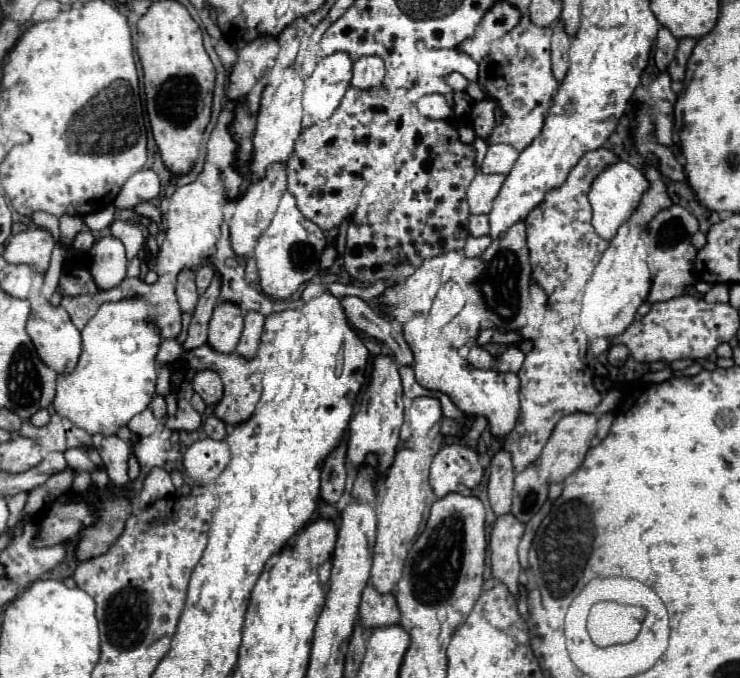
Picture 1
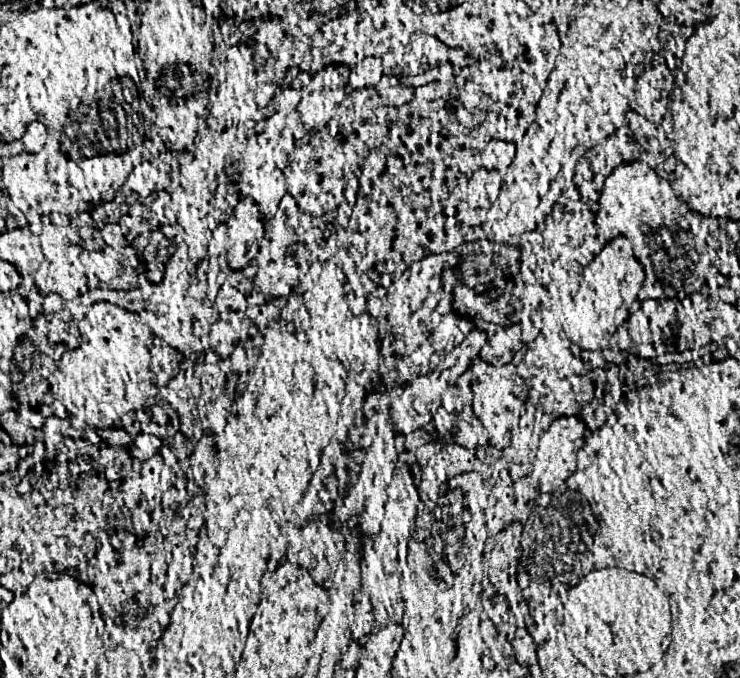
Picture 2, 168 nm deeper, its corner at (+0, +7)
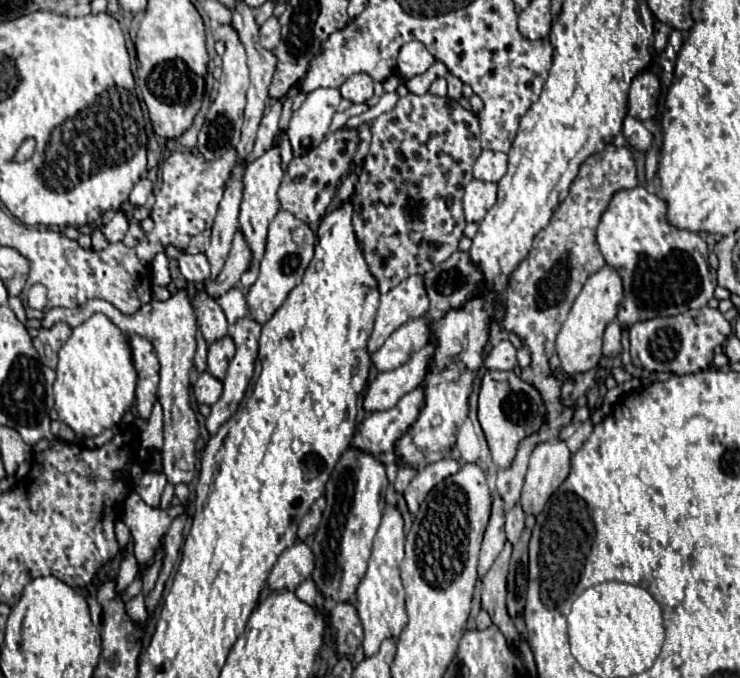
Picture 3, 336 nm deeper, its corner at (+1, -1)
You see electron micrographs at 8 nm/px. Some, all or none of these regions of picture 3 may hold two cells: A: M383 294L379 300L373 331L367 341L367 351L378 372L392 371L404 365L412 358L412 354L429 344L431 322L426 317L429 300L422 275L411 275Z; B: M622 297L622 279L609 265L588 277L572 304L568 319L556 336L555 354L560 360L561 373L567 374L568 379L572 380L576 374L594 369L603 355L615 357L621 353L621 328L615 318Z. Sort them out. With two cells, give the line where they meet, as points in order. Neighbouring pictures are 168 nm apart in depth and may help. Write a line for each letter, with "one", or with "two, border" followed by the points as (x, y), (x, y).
A: two, border (425, 316), (423, 315), (402, 324), (370, 354)
B: two, border (614, 320), (610, 320), (605, 325), (602, 333), (601, 352), (603, 354)

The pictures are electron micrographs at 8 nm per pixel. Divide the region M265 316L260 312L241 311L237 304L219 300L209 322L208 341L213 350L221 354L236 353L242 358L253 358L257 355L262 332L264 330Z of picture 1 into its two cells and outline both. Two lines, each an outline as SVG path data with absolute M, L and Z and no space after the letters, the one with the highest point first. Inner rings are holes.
M219 300L211 315L206 344L221 354L235 353L243 327L244 315L241 308L237 304Z
M246 311L244 315L244 327L235 353L242 358L253 358L257 355L262 332L264 330L265 316L260 312Z

